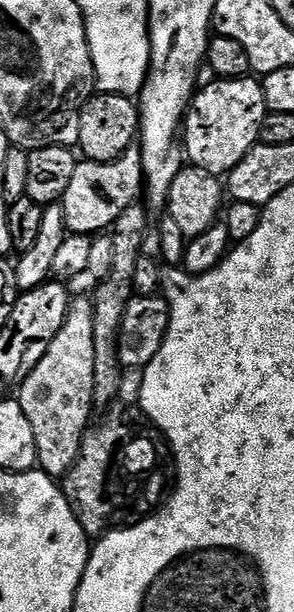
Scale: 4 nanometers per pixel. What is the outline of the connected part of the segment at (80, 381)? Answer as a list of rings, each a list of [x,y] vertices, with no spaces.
[[[74,296],[69,302],[69,310],[65,316],[63,327],[59,327],[59,335],[51,339],[51,347],[47,347],[47,355],[39,359],[35,371],[20,382],[19,400],[23,412],[31,423],[35,434],[37,463],[42,473],[54,479],[61,479],[64,473],[73,473],[81,455],[81,444],[90,428],[89,416],[95,412],[93,388],[95,387],[95,311],[93,302],[88,296]]]

